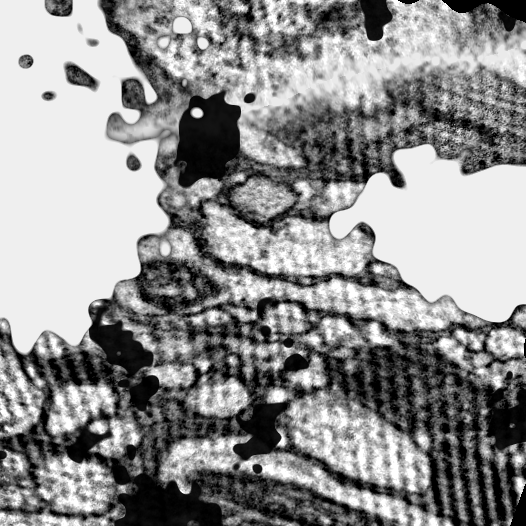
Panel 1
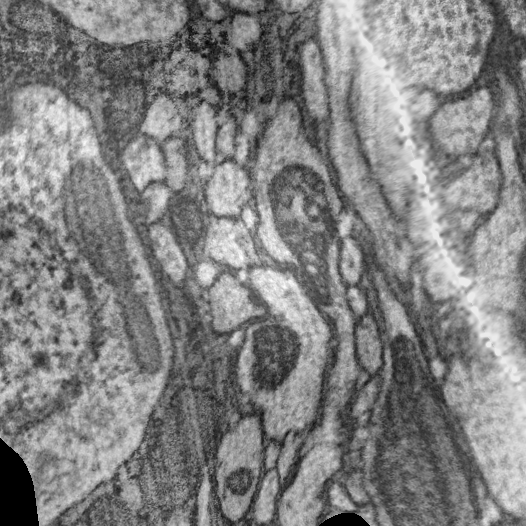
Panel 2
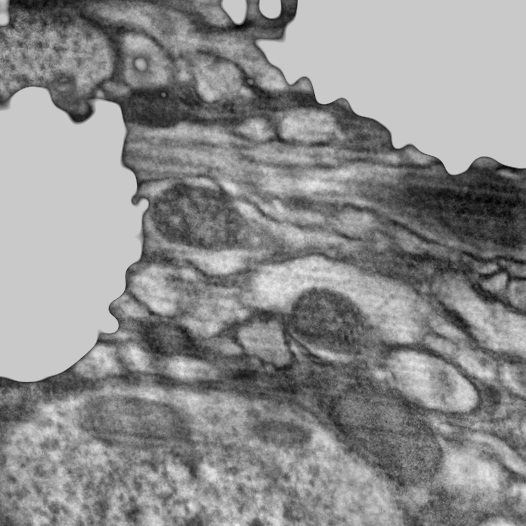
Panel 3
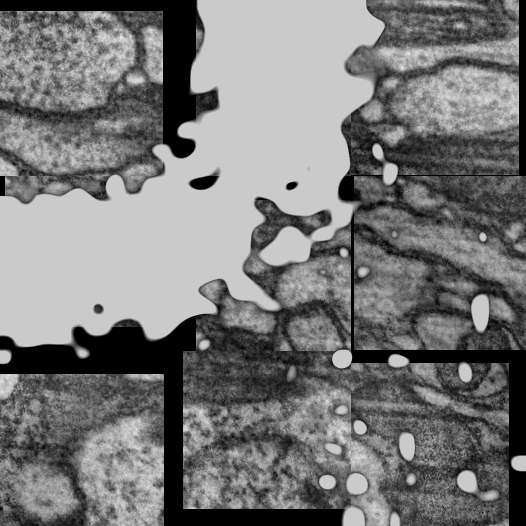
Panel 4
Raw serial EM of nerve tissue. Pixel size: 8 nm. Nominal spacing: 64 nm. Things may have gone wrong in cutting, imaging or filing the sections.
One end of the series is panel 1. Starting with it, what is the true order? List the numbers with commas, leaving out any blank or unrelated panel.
1, 4, 2, 3

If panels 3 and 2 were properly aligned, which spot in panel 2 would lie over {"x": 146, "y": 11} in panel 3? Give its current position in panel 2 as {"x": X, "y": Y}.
{"x": 515, "y": 101}

